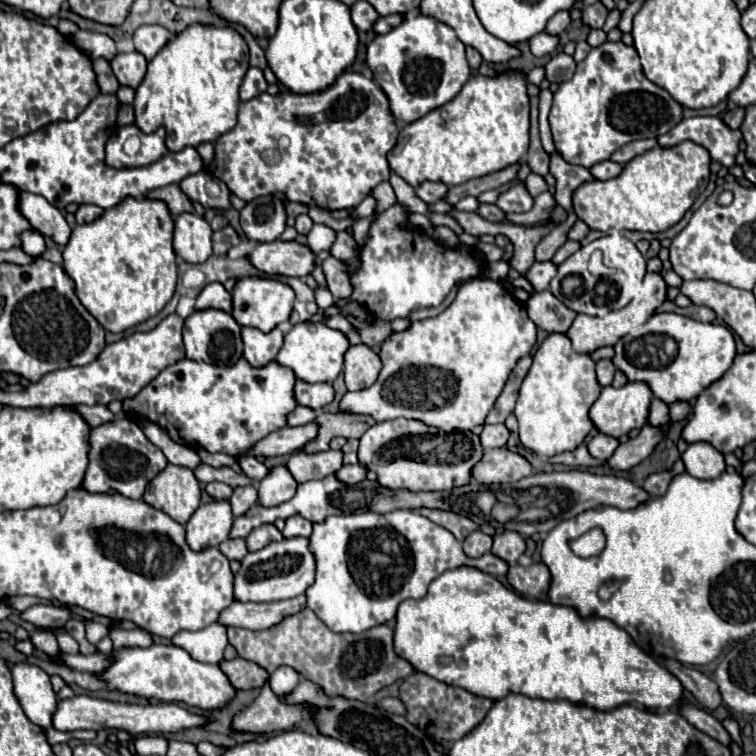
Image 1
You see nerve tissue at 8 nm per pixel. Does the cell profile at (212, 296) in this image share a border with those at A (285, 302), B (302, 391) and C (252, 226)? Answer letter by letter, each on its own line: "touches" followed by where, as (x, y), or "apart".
A: touches (231, 302)
B: apart
C: apart

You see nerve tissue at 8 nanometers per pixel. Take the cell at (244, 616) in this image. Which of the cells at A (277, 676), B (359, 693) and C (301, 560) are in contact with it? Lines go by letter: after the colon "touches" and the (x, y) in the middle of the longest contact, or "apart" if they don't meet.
A: apart
B: touches (268, 627)
C: touches (267, 601)

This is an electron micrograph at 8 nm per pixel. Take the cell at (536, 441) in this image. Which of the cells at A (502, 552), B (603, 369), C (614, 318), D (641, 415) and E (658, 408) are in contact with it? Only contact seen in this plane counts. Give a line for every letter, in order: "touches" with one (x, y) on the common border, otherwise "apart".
A: apart
B: touches (596, 375)
C: touches (572, 347)
D: touches (591, 408)
E: apart

